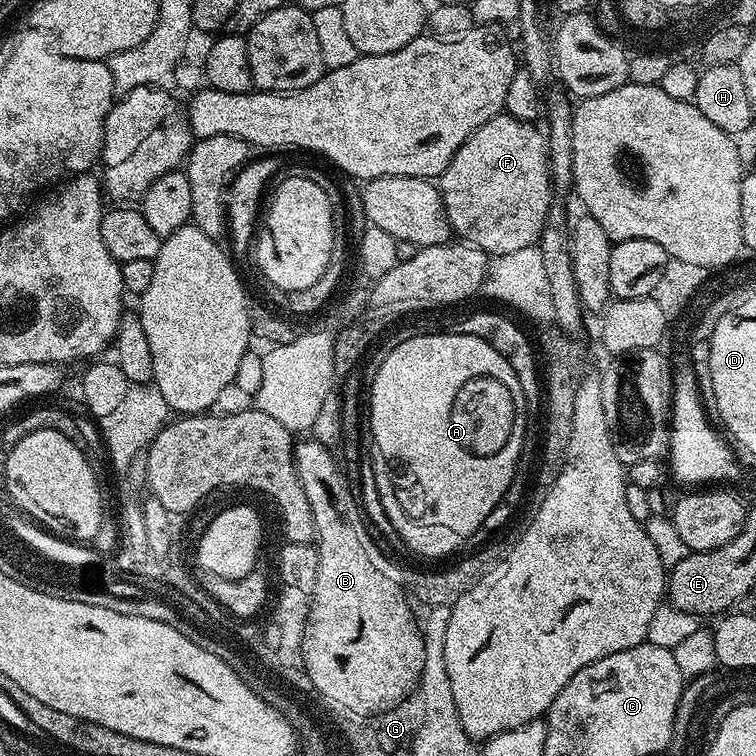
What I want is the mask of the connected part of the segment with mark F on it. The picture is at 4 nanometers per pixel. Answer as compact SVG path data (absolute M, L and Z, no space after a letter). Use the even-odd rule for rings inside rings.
M507 114L490 118L454 154L450 166L438 177L440 197L446 206L453 233L463 243L480 248L493 257L511 254L539 241L548 220L548 209L554 203L552 177L548 175L548 142L535 123L519 120Z

